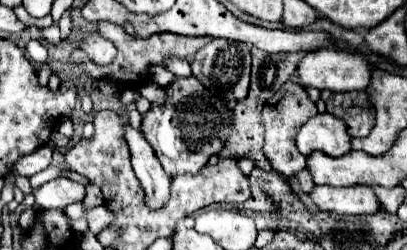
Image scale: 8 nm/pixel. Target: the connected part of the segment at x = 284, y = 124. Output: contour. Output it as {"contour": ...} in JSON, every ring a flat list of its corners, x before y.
{"contour":[[285,82,285,86,281,86,281,90,277,90,277,94,273,94,273,98,269,98,269,102,263,106,263,112,261,112,263,124,265,124,263,152,275,172,279,172,283,176,293,176,295,172,303,170,305,156,295,148,295,134,307,118,311,118,317,113,317,107,314,102,309,100,305,88,301,88,295,82]]}

